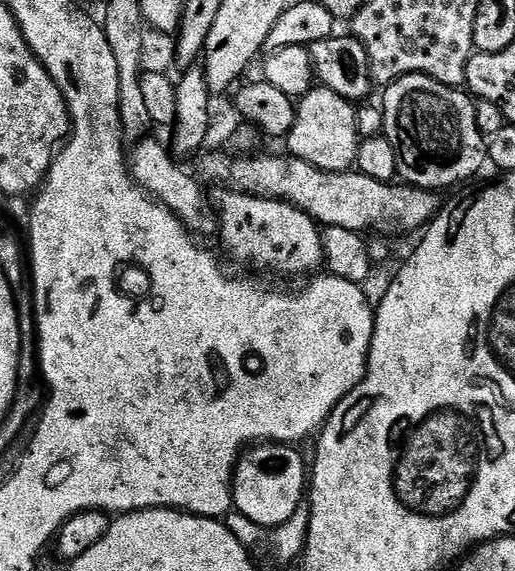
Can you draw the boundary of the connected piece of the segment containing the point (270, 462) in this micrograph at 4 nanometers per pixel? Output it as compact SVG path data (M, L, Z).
M272 442L246 447L233 472L234 509L266 530L283 526L307 500L307 460L297 451L296 447Z

